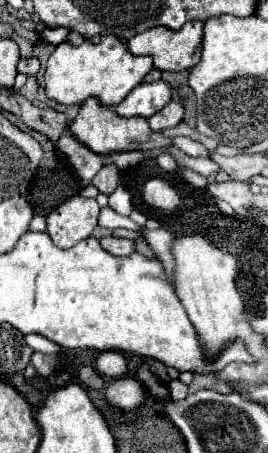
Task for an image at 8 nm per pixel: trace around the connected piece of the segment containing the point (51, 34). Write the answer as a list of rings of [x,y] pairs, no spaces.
[[[66,27],[44,29],[44,31],[40,33],[40,39],[42,39],[44,43],[52,43],[52,45],[58,45],[60,41],[64,41],[64,39],[68,37],[68,33],[70,33],[70,29],[66,29]]]

